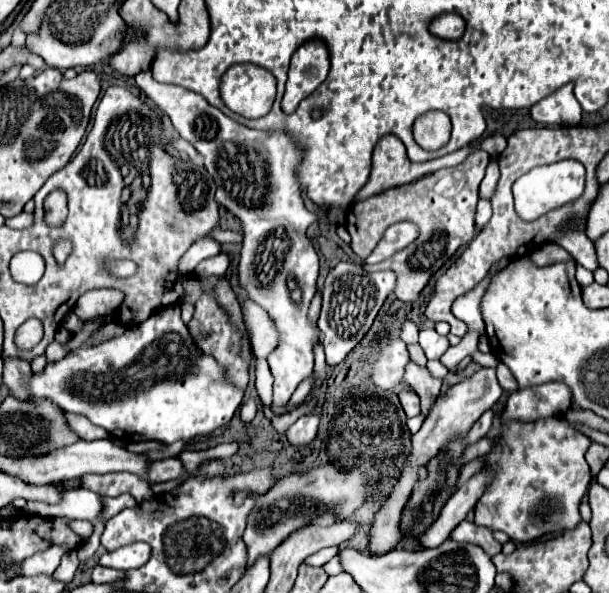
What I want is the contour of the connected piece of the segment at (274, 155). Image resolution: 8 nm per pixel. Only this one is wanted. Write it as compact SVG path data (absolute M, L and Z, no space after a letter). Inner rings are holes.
M139 73L135 77L135 83L163 113L171 117L177 133L187 139L199 151L199 155L203 155L205 169L217 185L217 203L241 221L243 245L237 267L239 287L247 293L251 301L255 301L269 313L279 331L279 345L267 357L267 361L275 377L271 407L283 407L297 389L297 385L303 379L311 377L313 347L321 337L321 331L307 319L307 309L315 295L317 283L317 253L305 235L307 227L315 221L315 215L307 211L301 199L302 189L297 181L297 165L301 165L305 153L303 149L299 149L299 145L295 145L289 133L271 133L239 125L227 115L223 115L219 109L209 105L201 95L177 85L155 83L151 73ZM277 241L283 241L285 247L273 247ZM273 253L283 255L281 267L273 275L271 285ZM289 277L297 281L303 293L303 301L299 305L295 305L289 297Z

